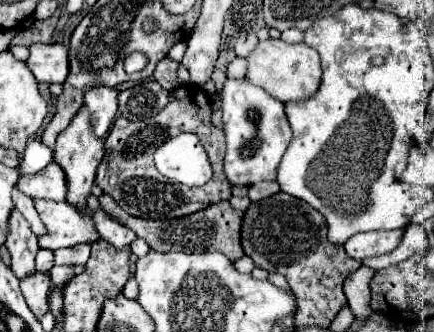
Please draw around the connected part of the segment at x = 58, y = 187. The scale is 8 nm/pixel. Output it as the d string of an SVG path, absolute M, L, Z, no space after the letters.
M49 163L43 171L35 175L23 175L19 179L19 189L33 199L65 201L65 195L67 195L63 171L55 163Z

